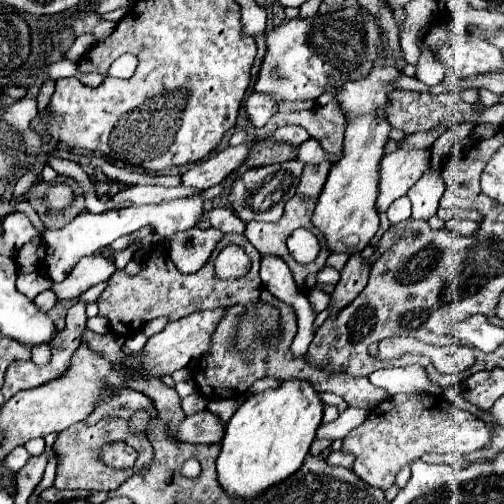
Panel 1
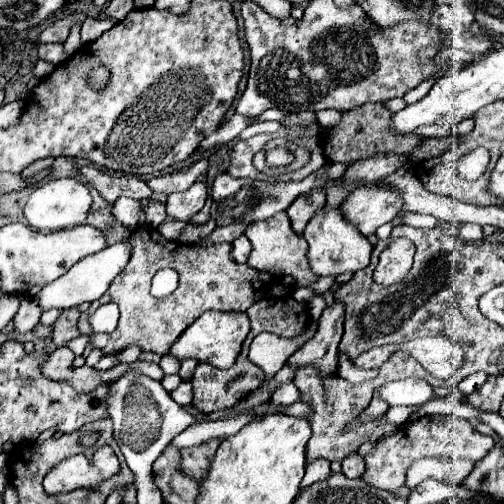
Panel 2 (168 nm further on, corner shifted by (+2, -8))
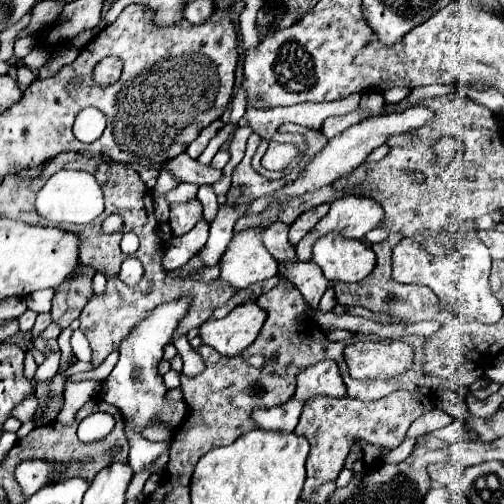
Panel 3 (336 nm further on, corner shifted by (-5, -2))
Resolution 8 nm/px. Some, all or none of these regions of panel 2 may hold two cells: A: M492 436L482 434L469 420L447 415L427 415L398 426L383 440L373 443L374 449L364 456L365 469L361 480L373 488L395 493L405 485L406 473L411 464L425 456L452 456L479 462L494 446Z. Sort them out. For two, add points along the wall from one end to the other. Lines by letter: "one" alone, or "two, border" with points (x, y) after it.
A: one

